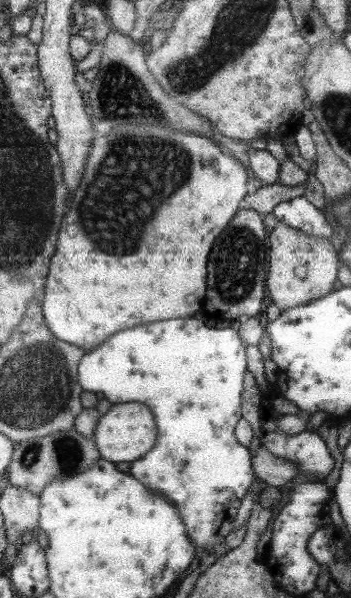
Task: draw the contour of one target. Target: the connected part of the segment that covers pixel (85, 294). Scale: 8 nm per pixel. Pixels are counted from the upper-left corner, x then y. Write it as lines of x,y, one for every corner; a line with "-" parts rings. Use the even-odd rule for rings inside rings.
132,123
118,124
98,138
94,138
94,149
90,149
90,165
86,165
86,177
82,179
82,185
76,195
72,197
70,211
66,215
66,223
62,225
62,233
58,235
58,253
54,255
54,265
50,265
50,281
46,281
45,295
42,301
45,320
54,336
73,346
80,346
86,352
94,350
94,347
102,345
108,335
114,335
116,331
130,329
136,325
164,321
164,319
178,319
178,317
192,317
196,311
202,309
202,303
206,299
206,263
208,255
212,251
214,239
226,229
230,219
237,216
241,210
247,194
246,184
248,179
247,169
236,160
227,150
217,145
212,138
200,136
200,134
182,133
172,131
160,125
132,125

